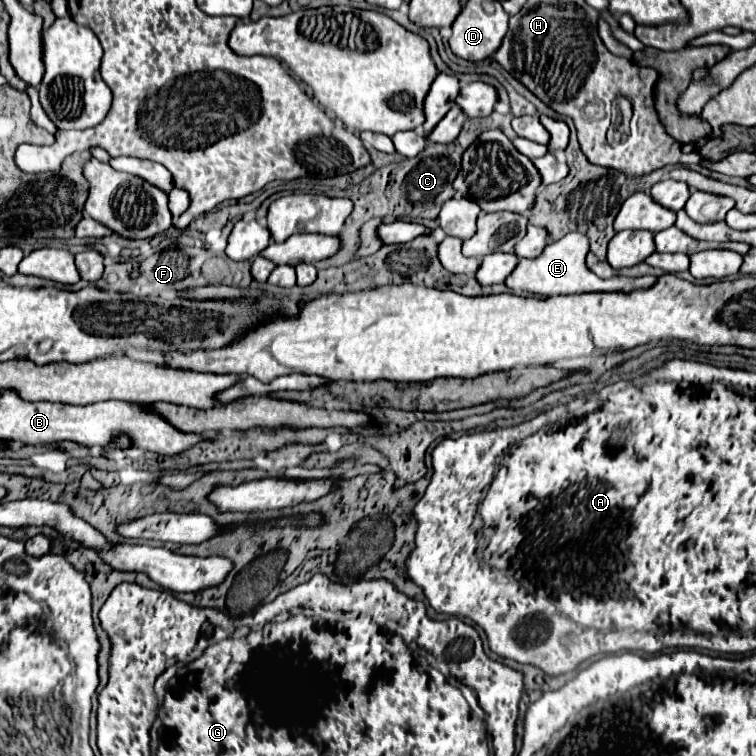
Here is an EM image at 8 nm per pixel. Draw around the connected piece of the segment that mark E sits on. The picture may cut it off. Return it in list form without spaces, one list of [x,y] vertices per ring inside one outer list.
[[[570,232],[558,242],[548,244],[540,256],[518,260],[516,270],[506,278],[506,286],[516,292],[530,292],[540,296],[554,296],[554,294],[582,294],[582,292],[632,292],[638,288],[649,287],[656,283],[658,277],[643,276],[614,276],[614,278],[598,278],[586,268],[586,254],[588,254],[588,238],[580,232]]]

